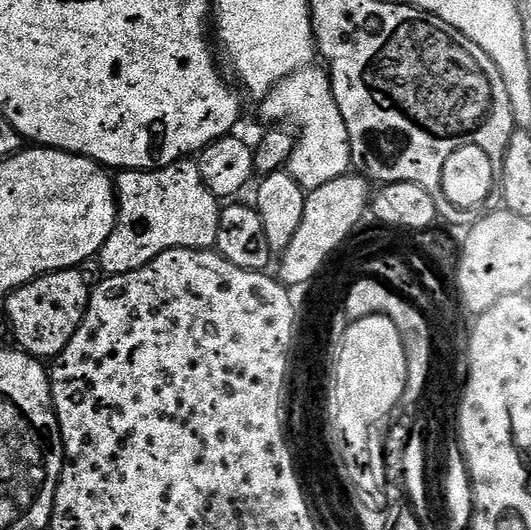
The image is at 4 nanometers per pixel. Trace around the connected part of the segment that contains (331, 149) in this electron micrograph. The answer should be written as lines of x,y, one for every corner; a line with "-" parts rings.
309,66
290,74
259,101
260,112
269,120
269,125
285,124
298,133
296,145
288,154
286,171
295,178
298,186
304,188
305,193
318,190
318,186
326,186
326,182
334,182
334,178
349,175
352,168
346,118
342,118
342,110
338,110
338,102
334,102
327,71
316,67

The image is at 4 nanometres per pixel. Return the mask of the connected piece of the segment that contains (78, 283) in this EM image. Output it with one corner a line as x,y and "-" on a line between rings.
80,270
47,272
37,280
15,288
3,301
2,308
7,315
11,335
28,355
55,358
67,346
70,338
74,338
88,309
90,295
90,283
82,273

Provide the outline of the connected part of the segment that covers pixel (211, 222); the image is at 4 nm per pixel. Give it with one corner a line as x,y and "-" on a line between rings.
195,159
175,160
170,166
155,170
124,170
115,177
116,185
116,225
106,238
98,253
100,268
105,277
130,274
146,266
158,254
175,248
215,249
218,238
218,218
222,207
221,201
202,182
199,163

